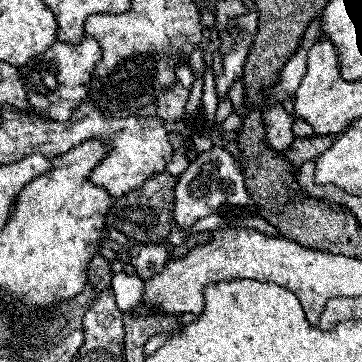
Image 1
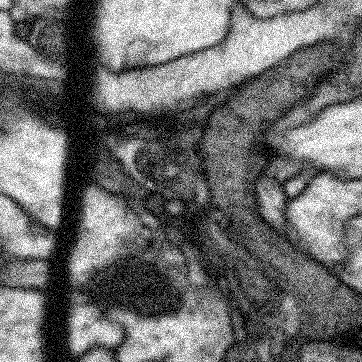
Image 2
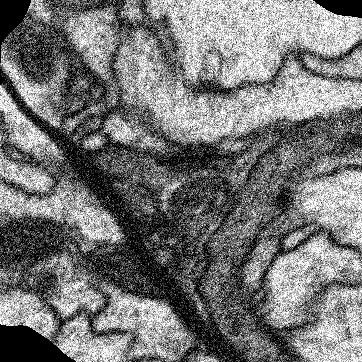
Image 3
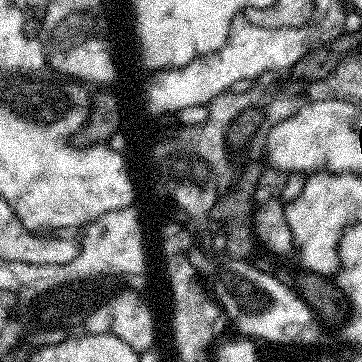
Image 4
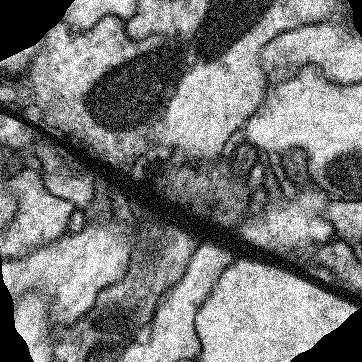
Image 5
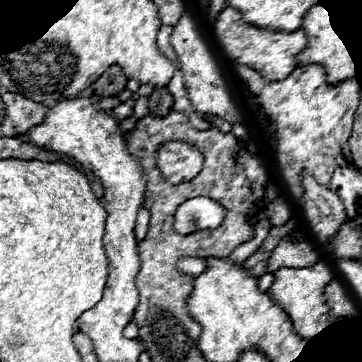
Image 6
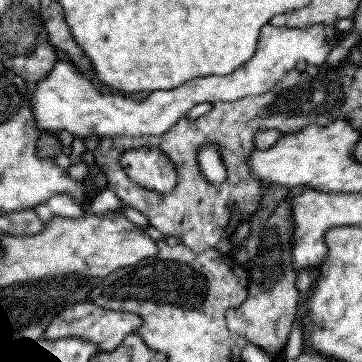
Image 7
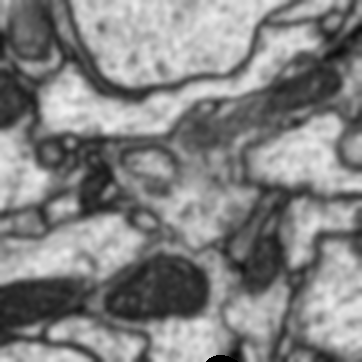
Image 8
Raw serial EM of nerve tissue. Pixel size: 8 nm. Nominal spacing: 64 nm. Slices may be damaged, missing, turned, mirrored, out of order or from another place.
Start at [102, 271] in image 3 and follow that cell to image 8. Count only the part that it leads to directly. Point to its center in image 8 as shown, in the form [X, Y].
[177, 295]

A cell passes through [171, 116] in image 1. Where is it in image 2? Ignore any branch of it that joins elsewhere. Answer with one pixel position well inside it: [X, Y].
[171, 255]

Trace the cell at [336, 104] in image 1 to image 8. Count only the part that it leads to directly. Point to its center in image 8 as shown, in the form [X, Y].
[299, 222]

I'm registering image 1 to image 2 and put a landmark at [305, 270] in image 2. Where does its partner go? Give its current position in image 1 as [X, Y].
[283, 47]

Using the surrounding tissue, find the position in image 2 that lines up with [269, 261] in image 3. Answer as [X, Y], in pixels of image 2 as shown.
[281, 207]

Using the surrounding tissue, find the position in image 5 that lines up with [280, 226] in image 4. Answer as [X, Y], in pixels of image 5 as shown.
[66, 195]

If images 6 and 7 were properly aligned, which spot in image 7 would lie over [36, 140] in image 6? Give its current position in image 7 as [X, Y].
[69, 67]

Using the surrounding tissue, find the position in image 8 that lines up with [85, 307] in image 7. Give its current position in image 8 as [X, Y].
[91, 318]

